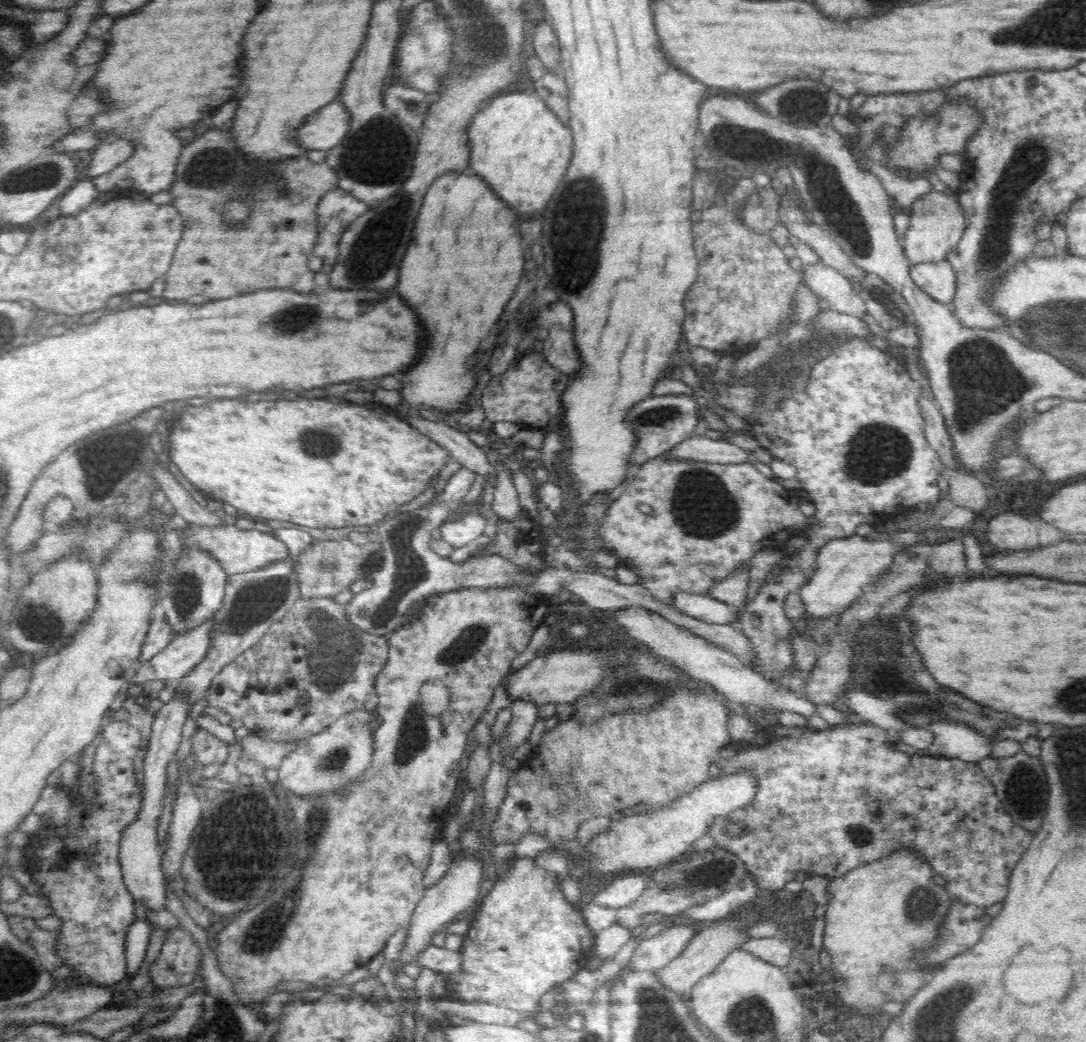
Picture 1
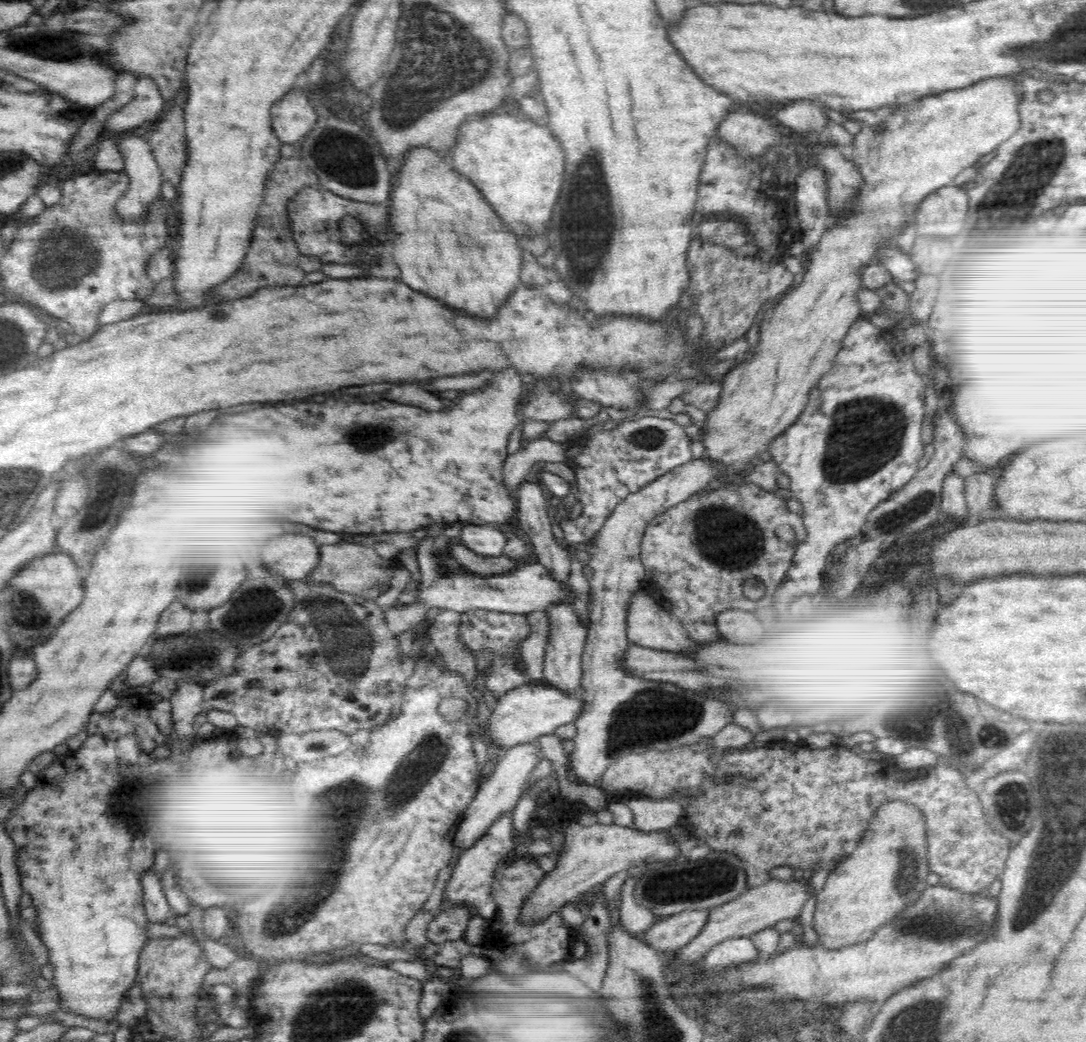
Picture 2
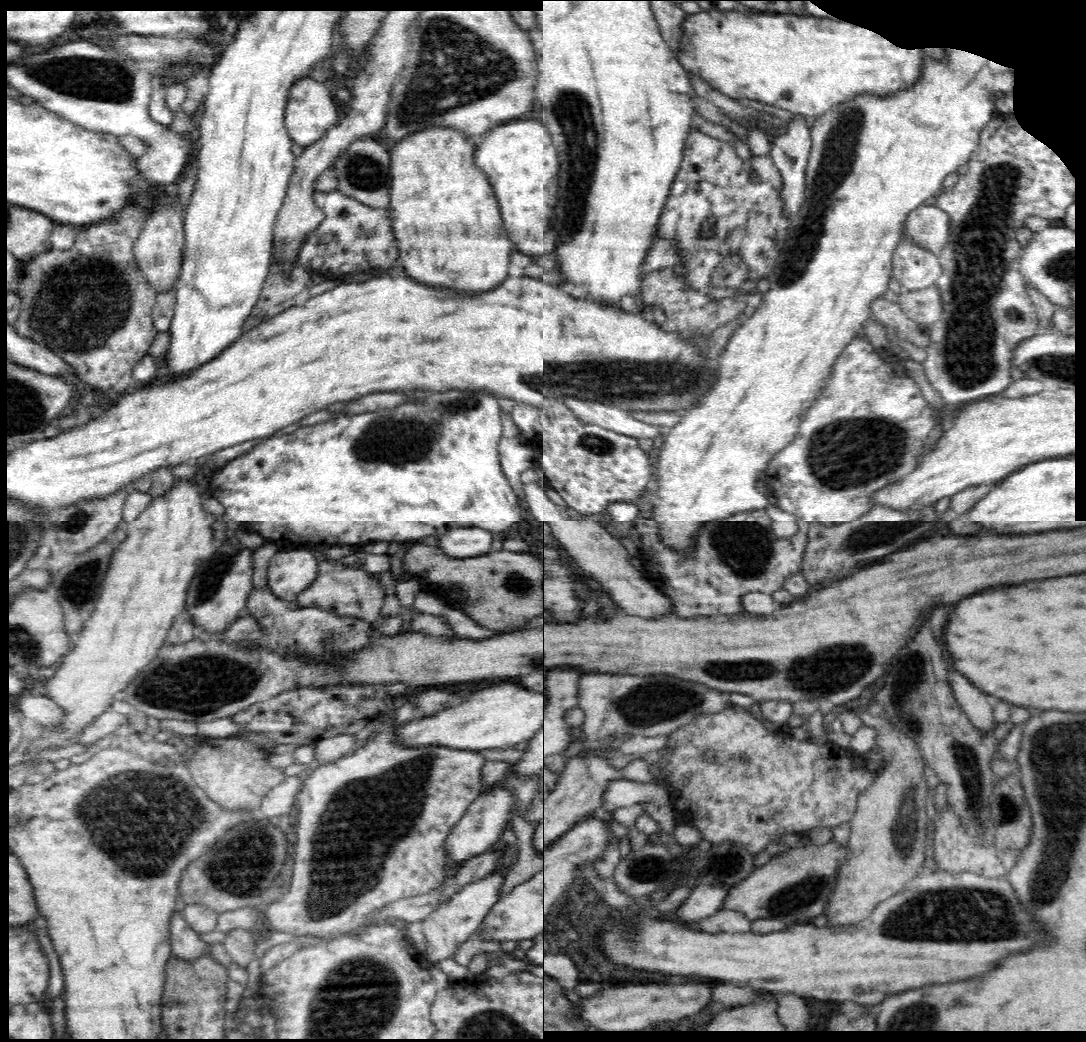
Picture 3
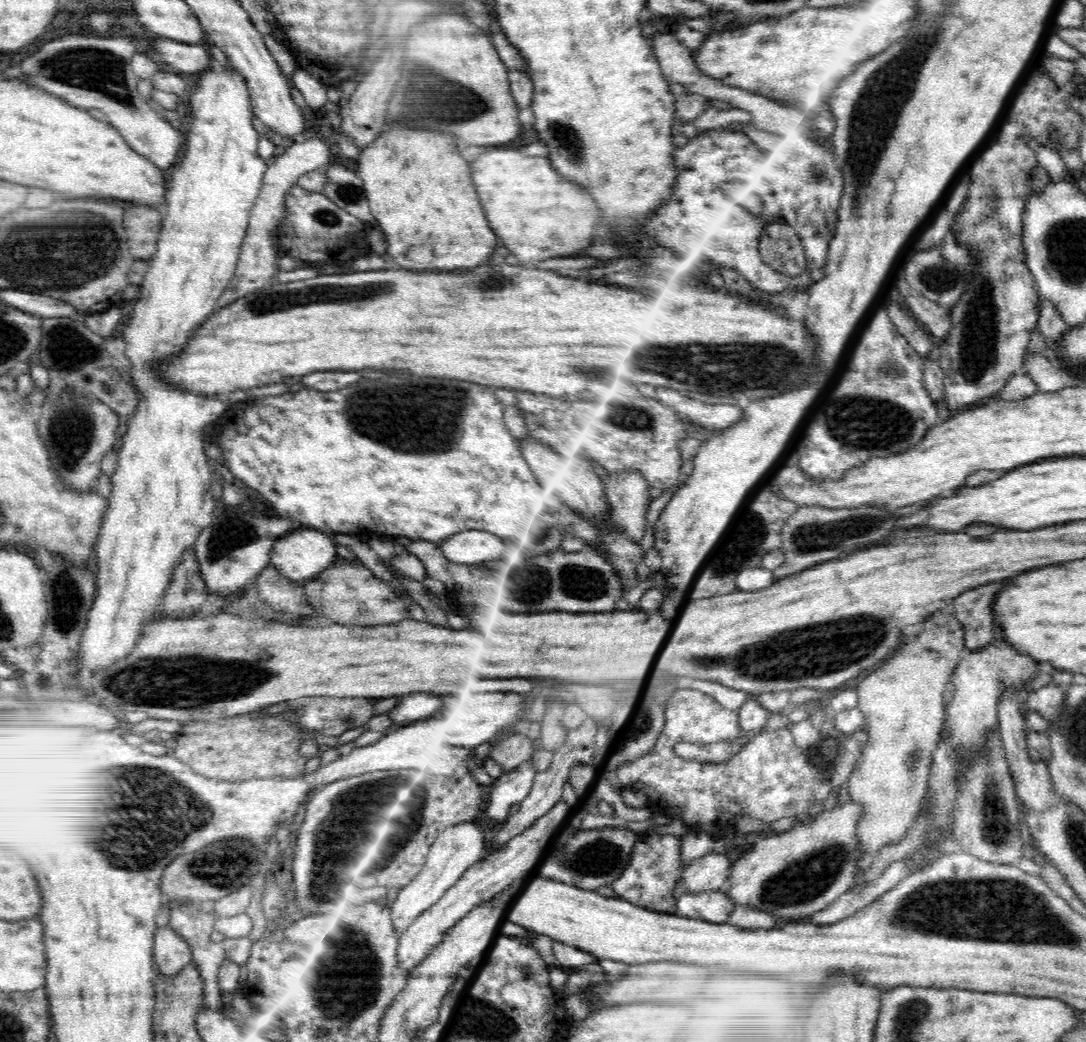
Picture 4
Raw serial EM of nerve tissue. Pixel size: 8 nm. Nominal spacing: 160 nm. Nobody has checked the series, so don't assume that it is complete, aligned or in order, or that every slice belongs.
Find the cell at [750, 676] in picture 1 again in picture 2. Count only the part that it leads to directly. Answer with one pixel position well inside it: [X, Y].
[648, 623]

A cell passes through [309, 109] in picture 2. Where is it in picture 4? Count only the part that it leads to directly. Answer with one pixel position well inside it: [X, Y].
[229, 25]

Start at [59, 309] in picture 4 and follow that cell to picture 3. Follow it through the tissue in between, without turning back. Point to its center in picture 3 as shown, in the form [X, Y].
[23, 352]

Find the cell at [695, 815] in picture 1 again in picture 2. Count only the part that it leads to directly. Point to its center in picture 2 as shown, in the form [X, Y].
[592, 855]

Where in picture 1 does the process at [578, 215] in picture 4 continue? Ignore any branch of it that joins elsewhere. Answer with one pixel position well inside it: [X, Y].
[528, 155]

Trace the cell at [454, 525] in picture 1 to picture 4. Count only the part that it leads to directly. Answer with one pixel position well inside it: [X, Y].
[470, 548]

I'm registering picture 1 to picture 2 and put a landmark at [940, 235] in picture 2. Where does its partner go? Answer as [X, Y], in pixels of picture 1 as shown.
[937, 245]

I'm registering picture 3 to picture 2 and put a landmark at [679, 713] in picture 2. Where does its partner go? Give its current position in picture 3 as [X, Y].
[696, 692]

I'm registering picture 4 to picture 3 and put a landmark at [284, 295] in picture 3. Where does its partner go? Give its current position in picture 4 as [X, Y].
[263, 275]

